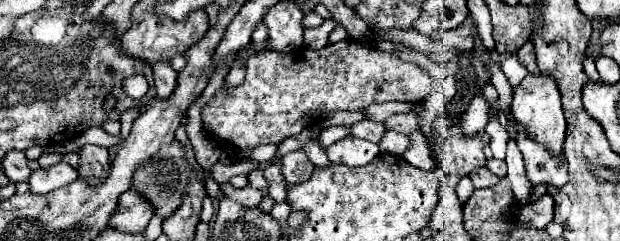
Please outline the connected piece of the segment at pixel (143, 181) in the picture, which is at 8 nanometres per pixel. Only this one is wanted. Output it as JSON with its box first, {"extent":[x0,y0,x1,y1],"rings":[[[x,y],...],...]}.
{"extent":[132,141,188,219],"rings":[[[178,141],[162,145],[160,153],[156,153],[156,157],[150,157],[148,163],[136,169],[136,175],[132,177],[132,189],[136,189],[136,193],[144,193],[144,197],[152,201],[152,209],[156,209],[156,215],[162,219],[168,219],[180,207],[186,187],[188,187],[188,161]]]}

